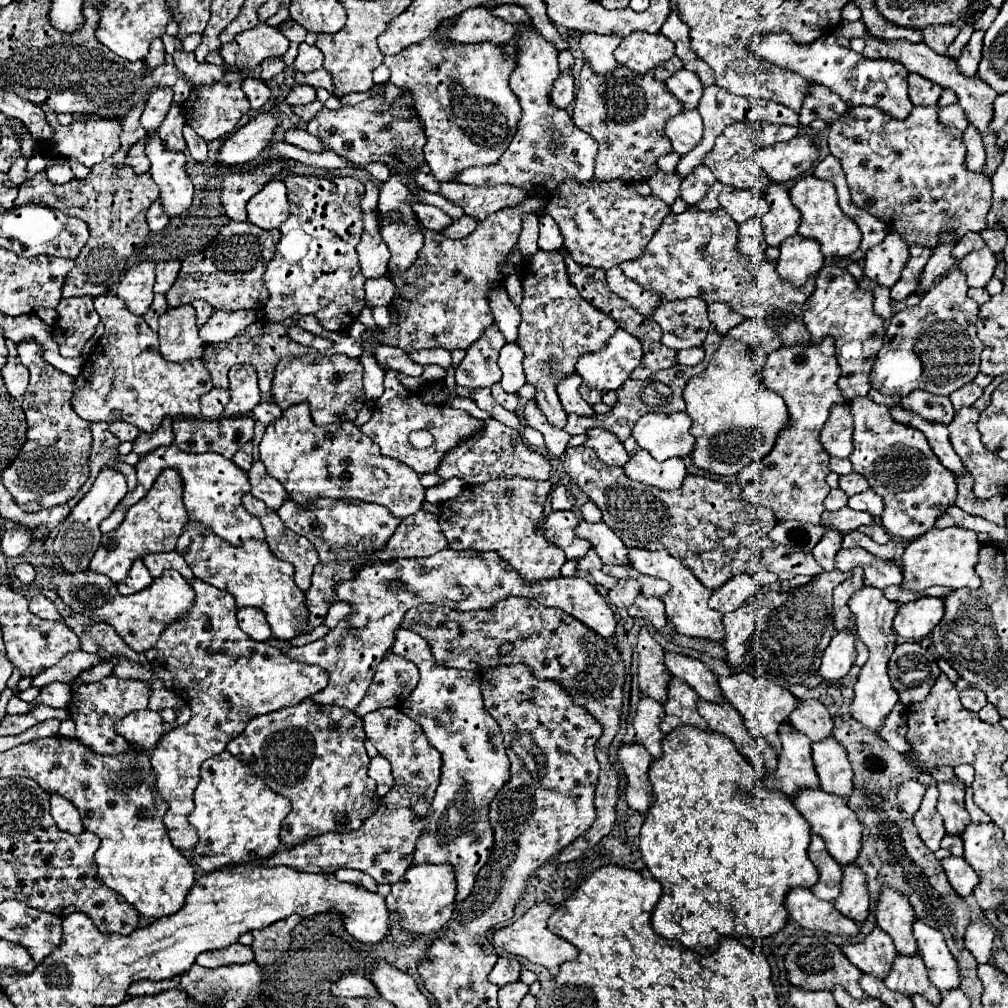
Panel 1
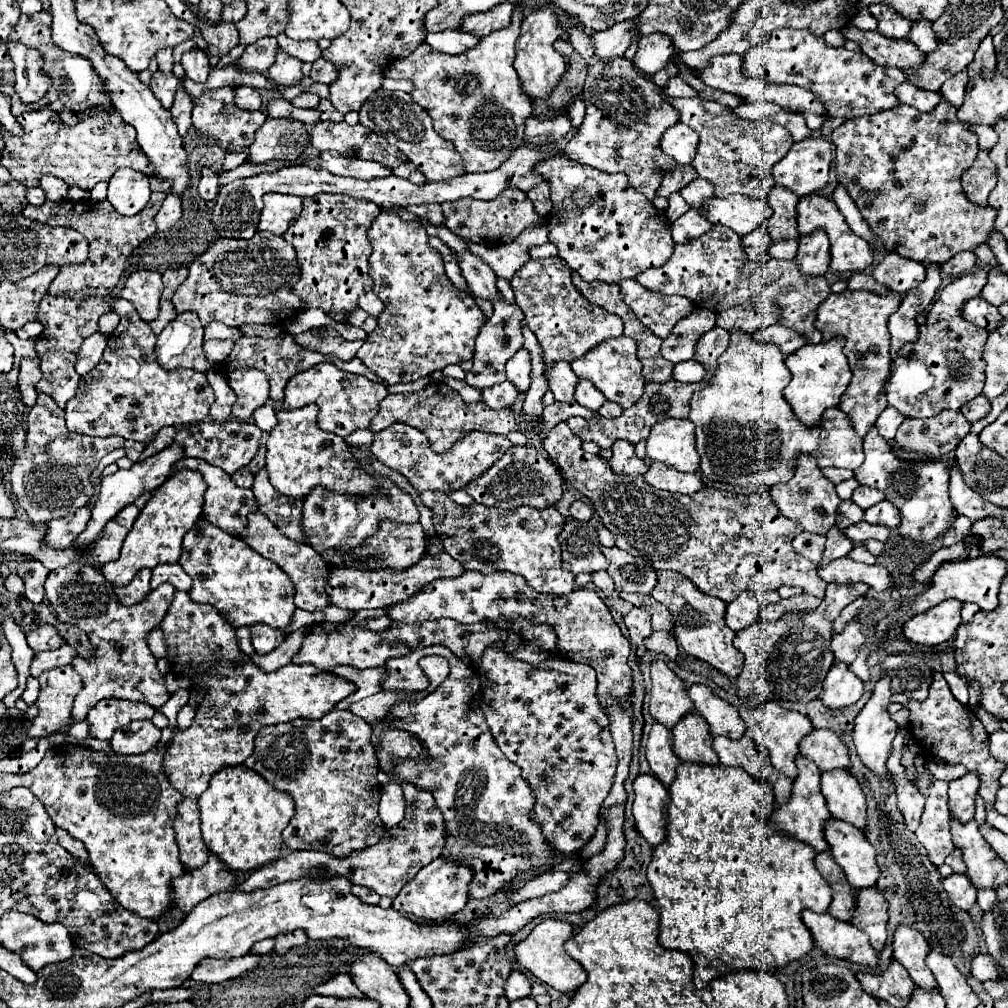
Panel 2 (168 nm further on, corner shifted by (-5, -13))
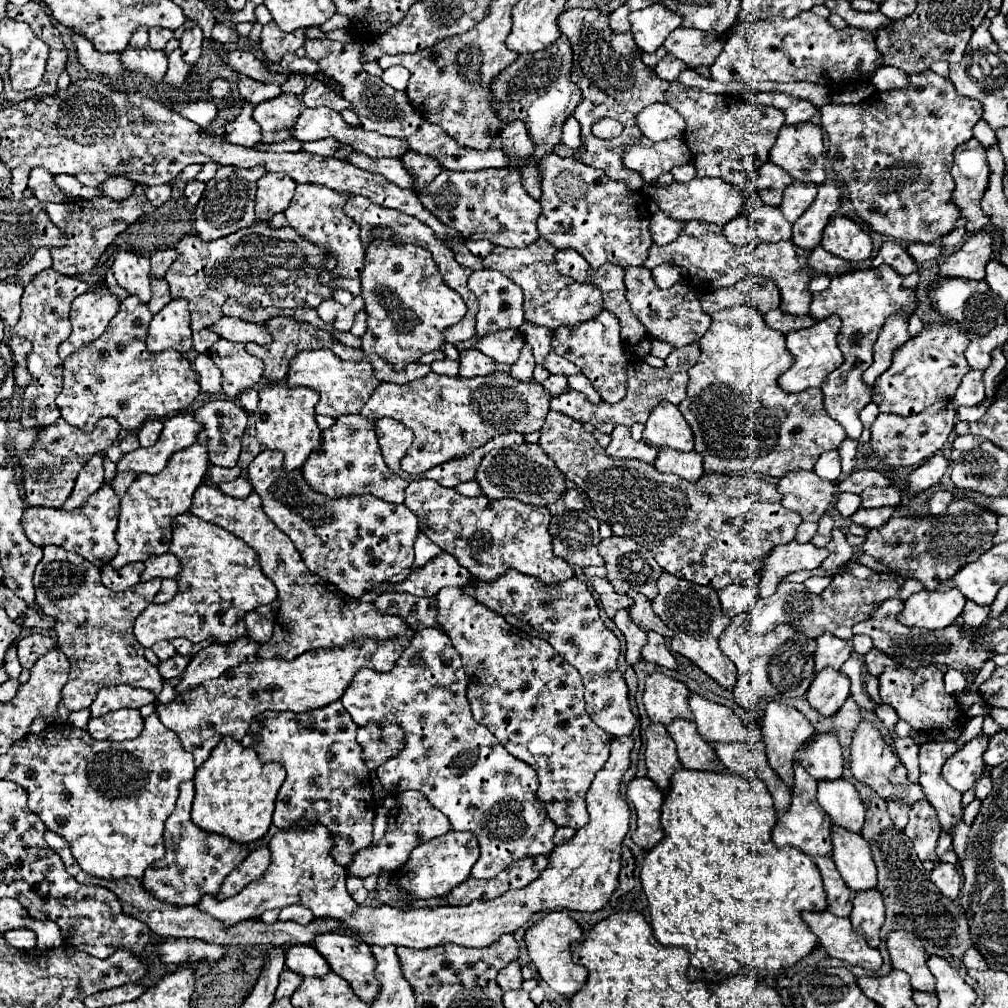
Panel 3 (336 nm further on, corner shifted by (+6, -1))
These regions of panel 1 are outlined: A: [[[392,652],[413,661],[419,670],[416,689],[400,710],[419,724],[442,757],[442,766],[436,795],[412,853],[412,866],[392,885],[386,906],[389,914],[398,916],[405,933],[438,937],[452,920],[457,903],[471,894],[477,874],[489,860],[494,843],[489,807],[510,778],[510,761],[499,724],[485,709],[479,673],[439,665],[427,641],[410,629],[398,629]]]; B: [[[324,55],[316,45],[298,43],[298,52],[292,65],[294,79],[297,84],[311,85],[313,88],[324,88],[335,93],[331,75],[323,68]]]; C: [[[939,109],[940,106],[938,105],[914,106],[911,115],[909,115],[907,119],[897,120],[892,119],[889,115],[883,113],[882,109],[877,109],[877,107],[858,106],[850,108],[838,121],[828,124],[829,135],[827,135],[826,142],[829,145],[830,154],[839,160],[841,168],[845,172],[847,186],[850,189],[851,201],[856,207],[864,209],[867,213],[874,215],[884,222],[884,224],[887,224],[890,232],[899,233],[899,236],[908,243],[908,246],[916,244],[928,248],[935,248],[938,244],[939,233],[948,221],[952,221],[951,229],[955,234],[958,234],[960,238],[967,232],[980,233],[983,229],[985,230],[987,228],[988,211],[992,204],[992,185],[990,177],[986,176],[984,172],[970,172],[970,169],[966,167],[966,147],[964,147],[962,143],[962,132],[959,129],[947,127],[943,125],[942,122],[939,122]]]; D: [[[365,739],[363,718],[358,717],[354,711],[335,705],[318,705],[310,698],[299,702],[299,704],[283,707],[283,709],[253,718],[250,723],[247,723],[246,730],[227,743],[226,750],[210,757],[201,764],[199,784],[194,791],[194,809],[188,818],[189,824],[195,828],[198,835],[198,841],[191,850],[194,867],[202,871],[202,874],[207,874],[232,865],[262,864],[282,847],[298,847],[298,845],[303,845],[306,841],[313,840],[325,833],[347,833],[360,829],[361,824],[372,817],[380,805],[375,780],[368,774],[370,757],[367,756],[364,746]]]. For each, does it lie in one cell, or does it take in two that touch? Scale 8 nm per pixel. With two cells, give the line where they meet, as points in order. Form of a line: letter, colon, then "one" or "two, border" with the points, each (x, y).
A: two, border (412, 865), (425, 862), (433, 864), (448, 863), (454, 874), (454, 899), (457, 902)
B: two, border (322, 68), (305, 73), (296, 69), (293, 70)
C: one
D: two, border (226, 751), (247, 765), (275, 792), (290, 800), (290, 810), (280, 824), (281, 847)

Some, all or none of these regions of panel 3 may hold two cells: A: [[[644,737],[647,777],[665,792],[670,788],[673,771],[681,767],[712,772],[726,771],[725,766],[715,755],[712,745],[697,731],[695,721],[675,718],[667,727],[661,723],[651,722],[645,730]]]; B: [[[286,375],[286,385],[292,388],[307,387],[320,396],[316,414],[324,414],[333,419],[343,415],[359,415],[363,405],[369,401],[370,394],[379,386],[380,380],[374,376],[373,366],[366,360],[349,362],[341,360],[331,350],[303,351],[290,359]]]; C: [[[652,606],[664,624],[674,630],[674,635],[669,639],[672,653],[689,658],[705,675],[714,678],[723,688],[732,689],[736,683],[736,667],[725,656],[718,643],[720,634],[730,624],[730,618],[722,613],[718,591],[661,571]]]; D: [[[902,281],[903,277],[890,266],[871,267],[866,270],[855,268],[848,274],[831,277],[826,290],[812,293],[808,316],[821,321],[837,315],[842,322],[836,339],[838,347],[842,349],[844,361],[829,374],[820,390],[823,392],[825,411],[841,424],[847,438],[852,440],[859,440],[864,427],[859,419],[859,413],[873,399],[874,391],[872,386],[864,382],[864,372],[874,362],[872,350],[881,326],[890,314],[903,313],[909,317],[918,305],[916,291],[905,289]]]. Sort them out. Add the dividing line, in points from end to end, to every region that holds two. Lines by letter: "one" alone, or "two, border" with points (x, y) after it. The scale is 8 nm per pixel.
A: two, border (667, 727), (666, 731), (675, 744), (678, 762), (682, 766)
B: one
C: one
D: one

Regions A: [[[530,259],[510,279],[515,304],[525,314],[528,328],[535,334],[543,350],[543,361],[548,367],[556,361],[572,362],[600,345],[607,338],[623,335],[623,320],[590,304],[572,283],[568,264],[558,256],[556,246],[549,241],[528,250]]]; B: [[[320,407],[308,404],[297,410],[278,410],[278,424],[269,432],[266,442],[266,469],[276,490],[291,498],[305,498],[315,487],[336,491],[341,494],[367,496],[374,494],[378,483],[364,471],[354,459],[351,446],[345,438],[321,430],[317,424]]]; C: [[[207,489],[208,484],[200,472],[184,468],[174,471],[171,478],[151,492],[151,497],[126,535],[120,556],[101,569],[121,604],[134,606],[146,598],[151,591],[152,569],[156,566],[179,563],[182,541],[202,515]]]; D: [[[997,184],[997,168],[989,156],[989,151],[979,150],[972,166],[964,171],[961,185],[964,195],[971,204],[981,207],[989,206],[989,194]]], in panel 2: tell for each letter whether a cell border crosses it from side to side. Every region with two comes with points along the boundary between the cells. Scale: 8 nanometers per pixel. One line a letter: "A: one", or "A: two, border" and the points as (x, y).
A: two, border (557, 255), (543, 258), (530, 259)
B: one
C: two, border (151, 569), (144, 567), (126, 585), (114, 587)
D: one

